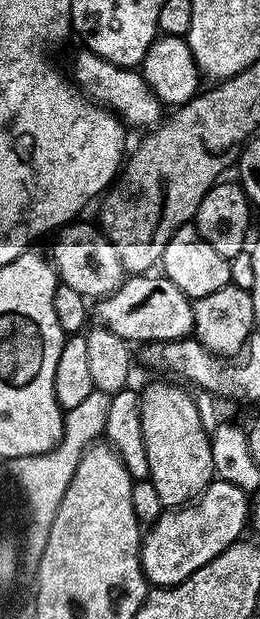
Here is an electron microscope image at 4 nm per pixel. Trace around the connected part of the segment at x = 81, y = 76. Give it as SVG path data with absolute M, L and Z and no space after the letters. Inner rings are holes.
M80 50L75 56L74 83L80 92L88 100L94 100L96 104L115 113L124 125L132 129L143 128L150 130L164 119L164 105L155 96L155 92L147 85L147 79L143 77L142 71L133 68L122 68L97 54Z

